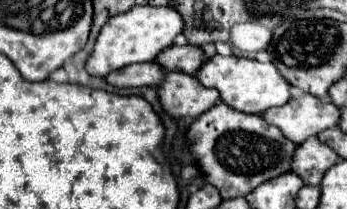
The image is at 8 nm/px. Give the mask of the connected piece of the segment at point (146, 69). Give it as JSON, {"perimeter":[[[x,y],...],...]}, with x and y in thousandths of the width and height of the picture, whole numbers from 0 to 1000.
{"perimeter":[[[395,301],[314,349],[303,388],[326,416],[447,416],[470,359],[476,349],[452,301]]]}

